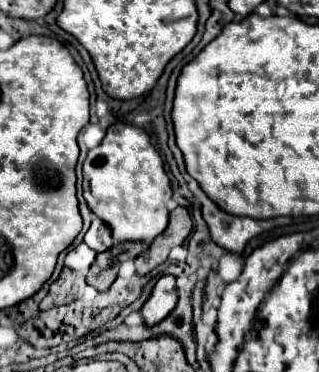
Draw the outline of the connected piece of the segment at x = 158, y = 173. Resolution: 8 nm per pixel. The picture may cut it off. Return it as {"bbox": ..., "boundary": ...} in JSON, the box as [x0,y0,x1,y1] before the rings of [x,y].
{"bbox":[84,124,172,242],"boundary":[[[112,124],[100,146],[84,160],[84,198],[88,208],[112,228],[116,242],[152,242],[168,226],[166,200],[172,196],[170,180],[160,154],[152,148],[148,134],[130,124]]]}

